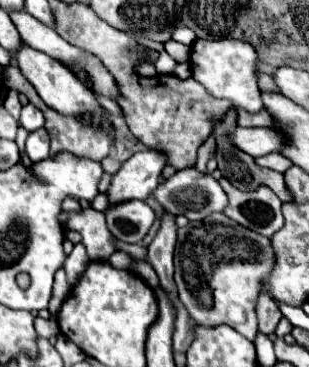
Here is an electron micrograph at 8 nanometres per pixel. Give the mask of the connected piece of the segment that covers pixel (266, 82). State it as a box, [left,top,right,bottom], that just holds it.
[257,71,279,93]

